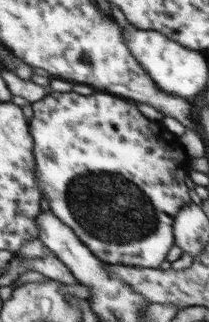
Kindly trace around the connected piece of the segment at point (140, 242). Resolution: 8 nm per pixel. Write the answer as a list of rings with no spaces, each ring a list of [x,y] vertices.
[[[53,91],[39,101],[33,103],[34,117],[28,120],[29,132],[34,139],[34,160],[36,171],[36,184],[41,195],[47,199],[50,211],[63,223],[66,223],[76,234],[77,237],[96,255],[101,261],[107,264],[157,269],[161,263],[167,259],[169,249],[173,247],[174,217],[182,206],[189,205],[193,201],[192,192],[185,184],[185,179],[189,175],[188,161],[191,159],[187,155],[179,137],[169,132],[161,122],[151,121],[141,114],[141,111],[134,103],[114,94],[105,91],[96,91],[90,95],[79,93]]]

